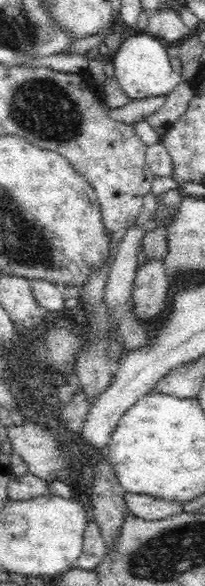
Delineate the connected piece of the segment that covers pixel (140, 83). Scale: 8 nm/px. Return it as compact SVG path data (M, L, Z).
M136 30L110 56L115 65L115 78L128 99L167 95L183 81L182 73L176 72L172 67L167 49L159 37Z

